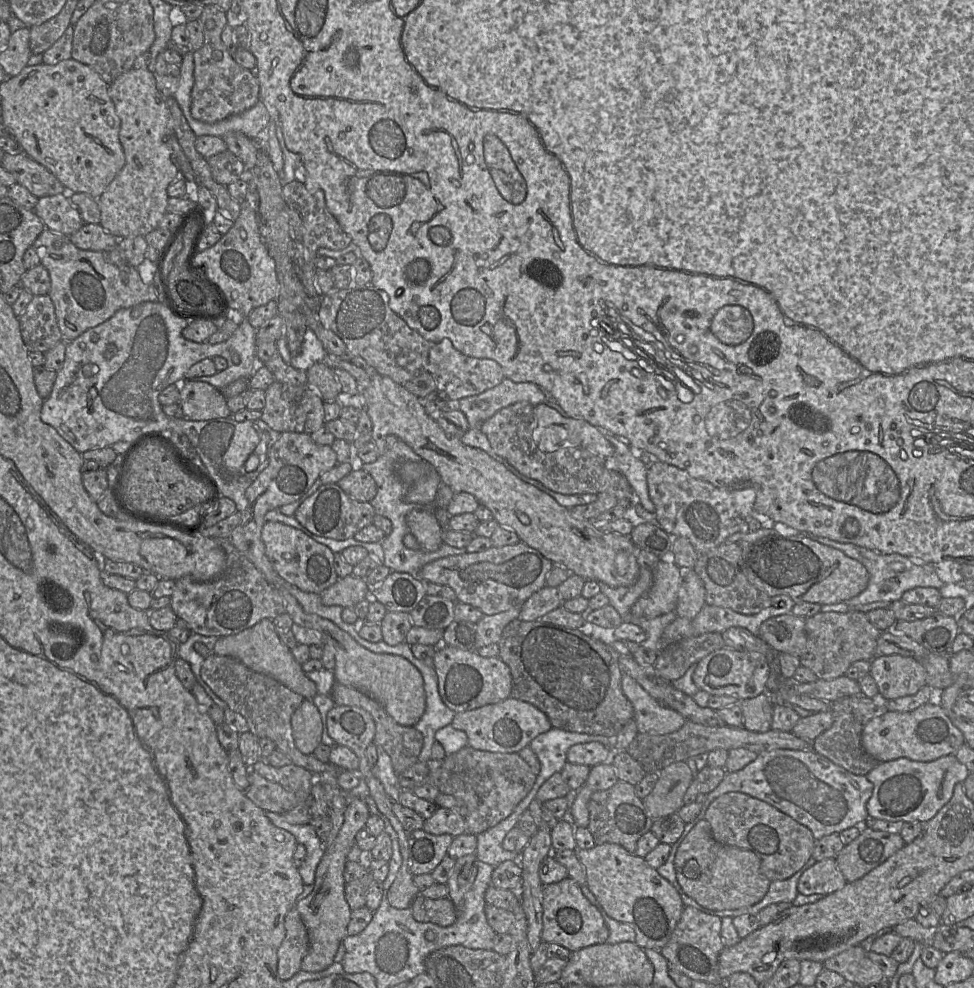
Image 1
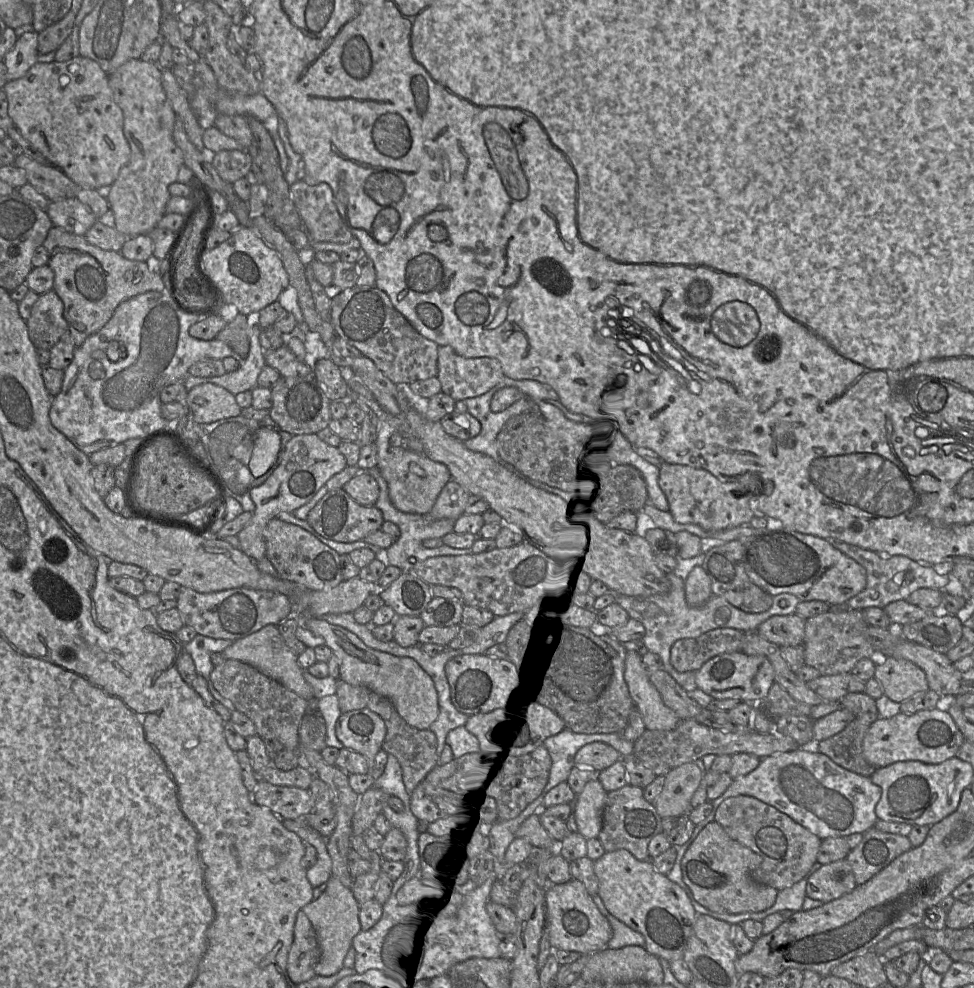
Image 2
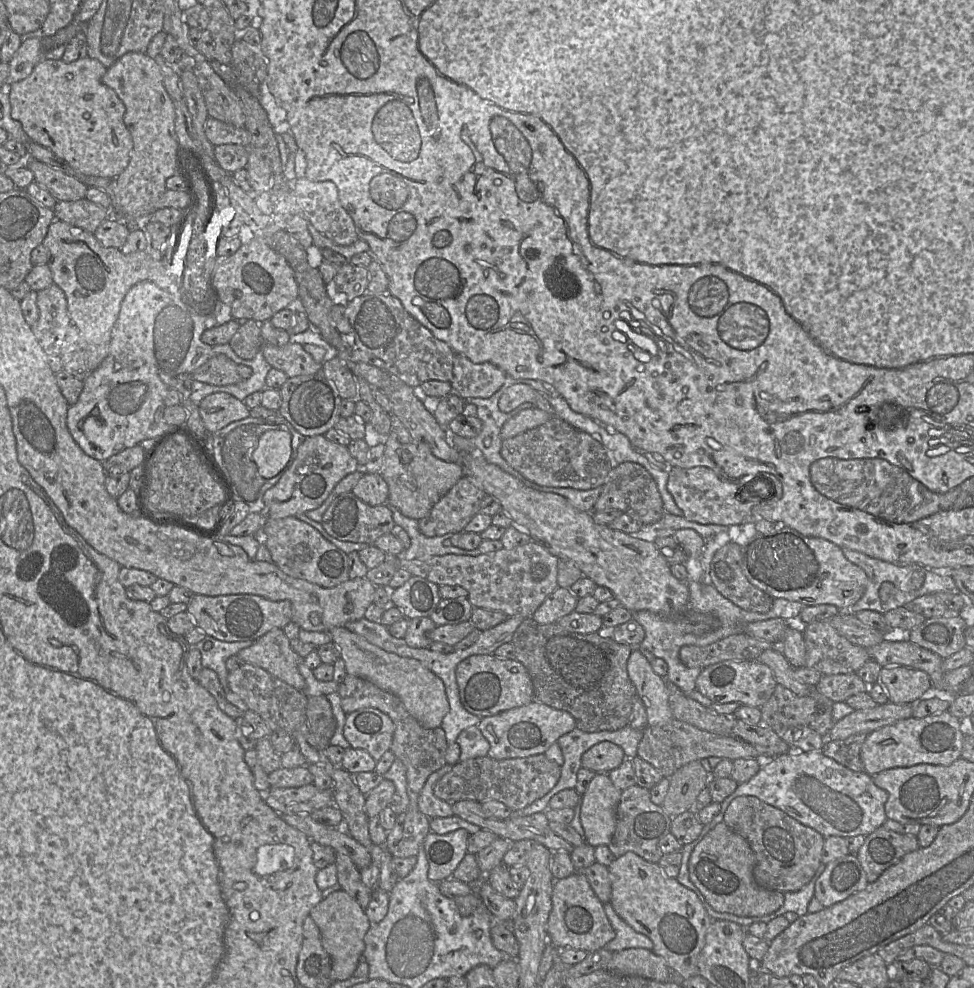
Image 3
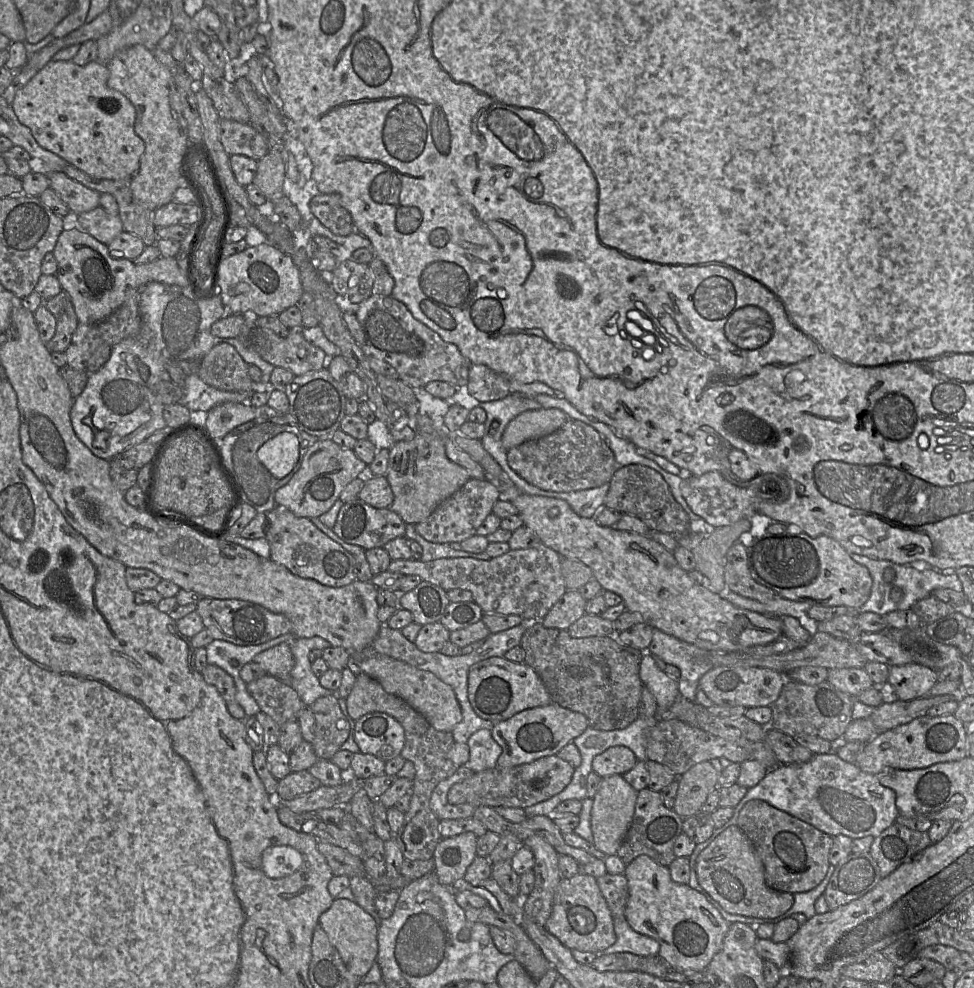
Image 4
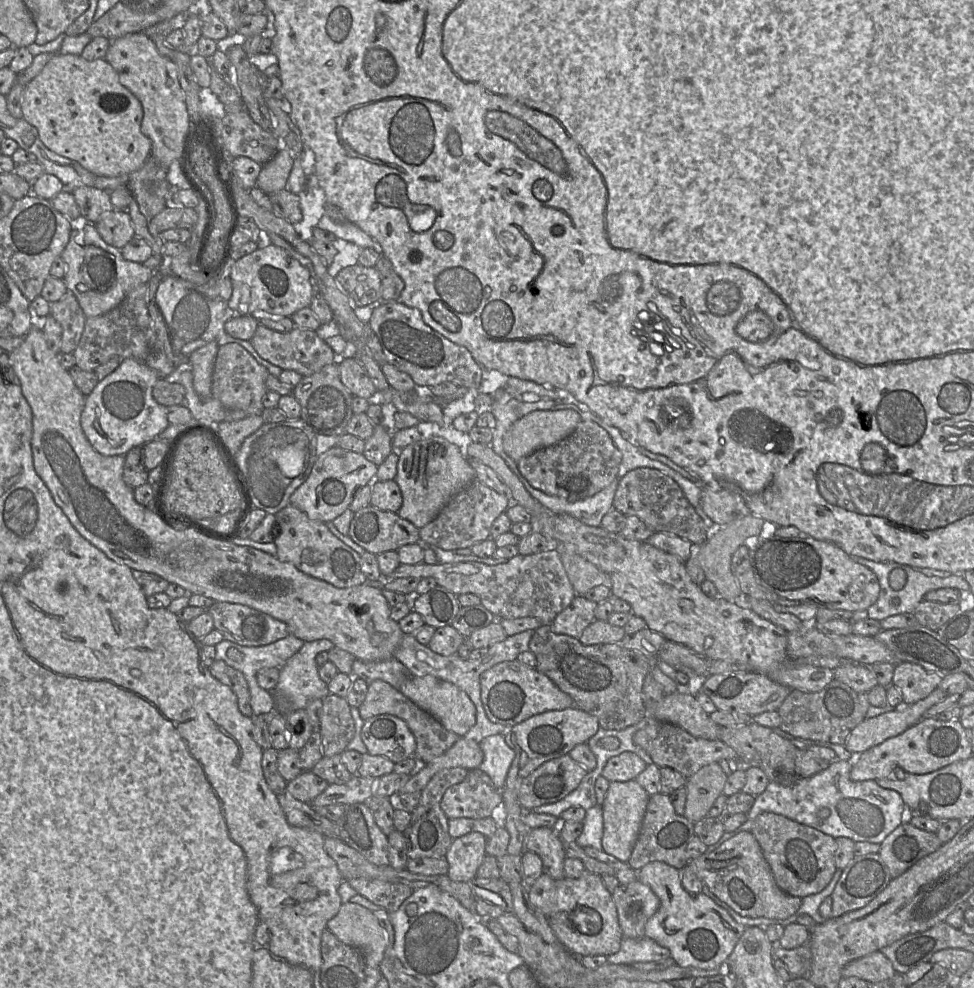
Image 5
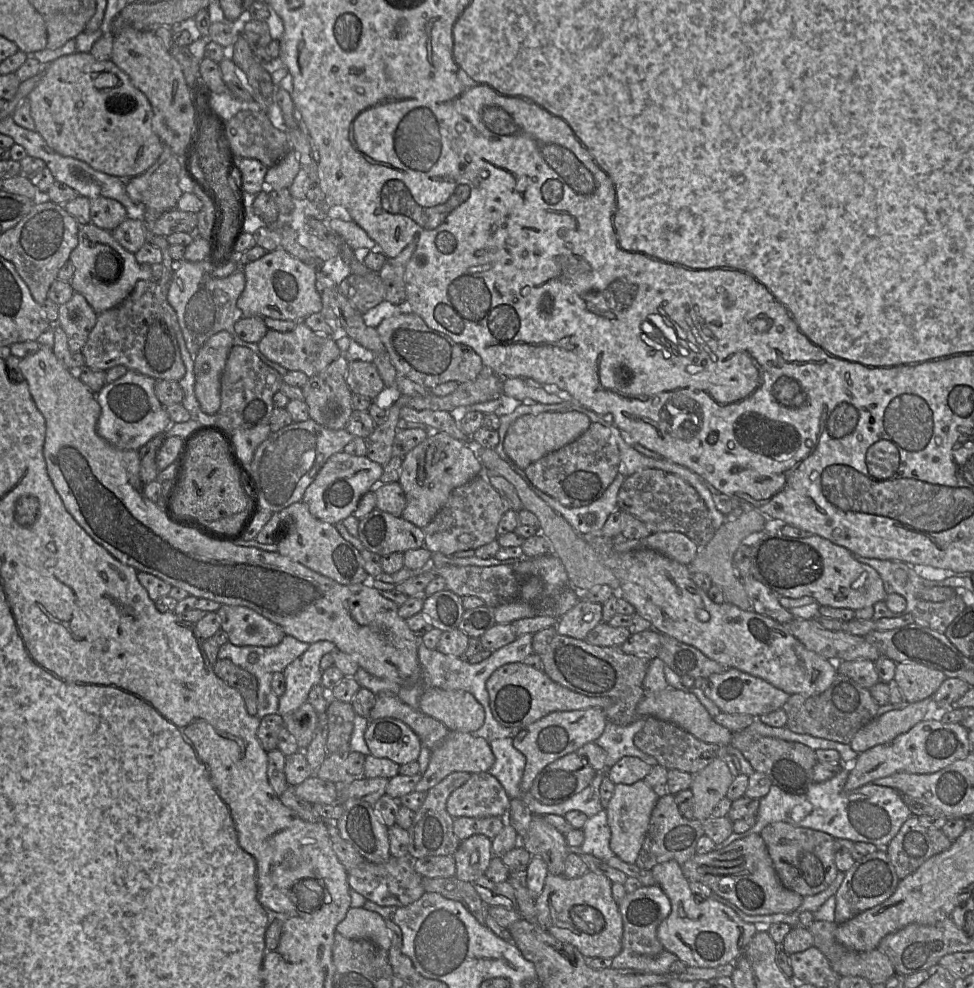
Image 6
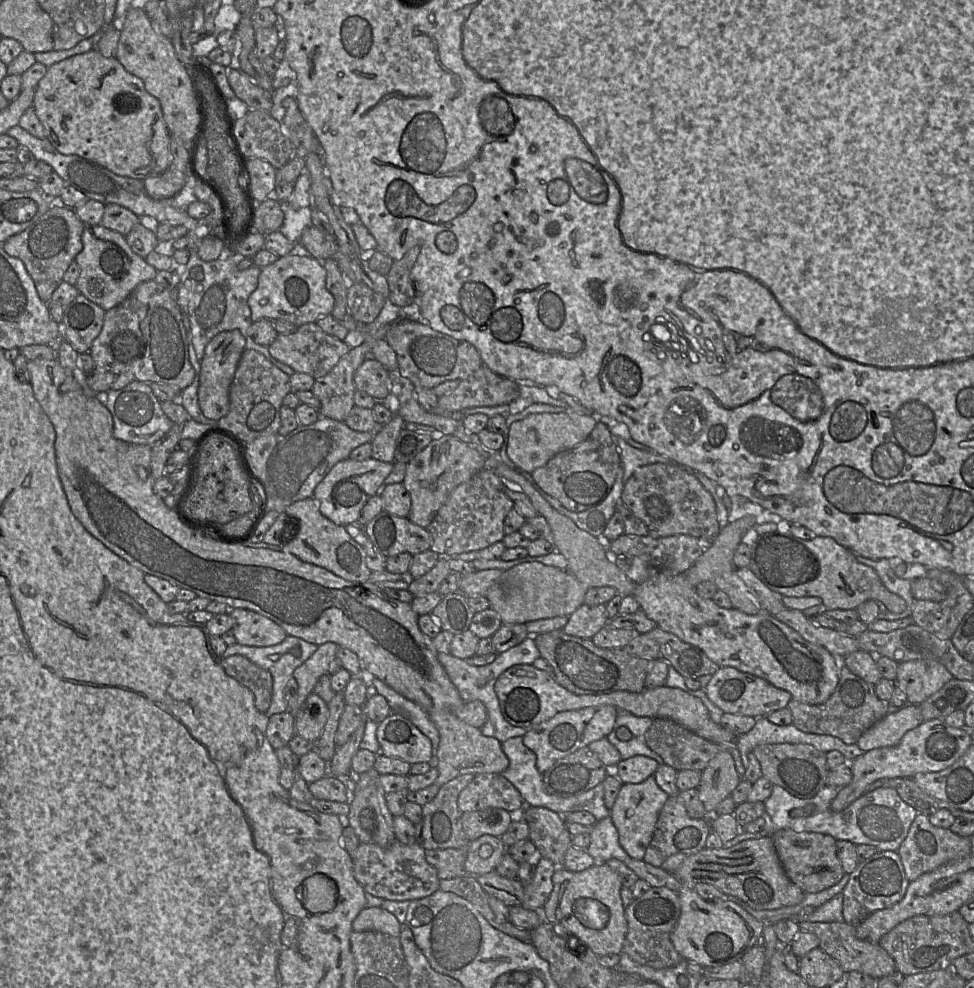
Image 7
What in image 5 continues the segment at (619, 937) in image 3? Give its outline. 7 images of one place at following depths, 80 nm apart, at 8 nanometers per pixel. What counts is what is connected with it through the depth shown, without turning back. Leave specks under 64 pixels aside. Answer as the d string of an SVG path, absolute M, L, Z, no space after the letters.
M623 936L619 951L615 954L607 956L607 961L610 964L632 965L636 962L658 962L668 958L671 958L670 951L646 936L638 939Z

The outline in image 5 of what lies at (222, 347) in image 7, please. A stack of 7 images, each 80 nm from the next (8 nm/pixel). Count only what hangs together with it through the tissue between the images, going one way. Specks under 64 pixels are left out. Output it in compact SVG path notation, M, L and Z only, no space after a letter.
M209 342L188 356L192 367L193 388L203 400L213 397L212 374L219 344Z

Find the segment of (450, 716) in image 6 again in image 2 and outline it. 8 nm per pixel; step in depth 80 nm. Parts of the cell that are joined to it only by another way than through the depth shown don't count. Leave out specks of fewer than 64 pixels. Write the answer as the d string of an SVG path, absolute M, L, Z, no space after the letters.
M298 618L298 626L321 636L338 658L340 680L365 686L388 698L400 716L415 728L429 729L438 718L439 702L435 684L430 675L414 659L395 656L368 647L356 634L320 618Z

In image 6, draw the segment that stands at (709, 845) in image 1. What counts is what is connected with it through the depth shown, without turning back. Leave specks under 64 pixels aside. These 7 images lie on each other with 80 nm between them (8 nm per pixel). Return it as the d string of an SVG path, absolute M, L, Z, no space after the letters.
M755 833L750 834L747 837L733 841L732 843L730 843L729 845L723 848L719 848L719 846L720 844L718 844L716 849L714 849L711 852L708 852L705 854L695 854L691 859L689 859L682 865L682 872L688 881L697 881L697 882L703 883L704 885L710 887L716 894L730 901L731 903L736 905L741 911L749 915L769 915L769 914L777 914L777 913L790 913L795 911L802 904L803 896L784 887L781 881L779 880L773 865L773 861L769 855L766 843L759 834L755 834Z

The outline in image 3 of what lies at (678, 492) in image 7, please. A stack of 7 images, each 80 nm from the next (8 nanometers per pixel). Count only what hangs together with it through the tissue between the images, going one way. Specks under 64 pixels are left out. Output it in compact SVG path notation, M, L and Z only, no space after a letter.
M624 462L615 466L609 473L602 487L593 511L619 510L641 522L653 525L666 513L657 483L651 474L640 464Z

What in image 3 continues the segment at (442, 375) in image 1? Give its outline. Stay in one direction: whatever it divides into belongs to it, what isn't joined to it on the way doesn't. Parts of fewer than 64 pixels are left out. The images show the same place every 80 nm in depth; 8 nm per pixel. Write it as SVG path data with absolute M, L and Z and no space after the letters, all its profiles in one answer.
M455 353L450 382L452 393L463 399L489 398L503 387L506 376L491 363L474 363L464 355Z

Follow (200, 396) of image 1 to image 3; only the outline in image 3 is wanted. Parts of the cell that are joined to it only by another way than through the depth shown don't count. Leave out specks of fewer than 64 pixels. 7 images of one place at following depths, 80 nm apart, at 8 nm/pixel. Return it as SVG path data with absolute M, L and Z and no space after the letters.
M217 392L206 396L198 405L200 417L208 433L214 433L232 422L250 416L250 409L234 396Z

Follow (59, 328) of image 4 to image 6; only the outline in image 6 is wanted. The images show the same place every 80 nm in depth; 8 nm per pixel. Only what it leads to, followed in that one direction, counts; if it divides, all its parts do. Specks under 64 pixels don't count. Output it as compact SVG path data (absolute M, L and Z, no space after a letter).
M79 293L59 306L57 324L65 332L72 353L81 353L89 334L95 326L98 314Z

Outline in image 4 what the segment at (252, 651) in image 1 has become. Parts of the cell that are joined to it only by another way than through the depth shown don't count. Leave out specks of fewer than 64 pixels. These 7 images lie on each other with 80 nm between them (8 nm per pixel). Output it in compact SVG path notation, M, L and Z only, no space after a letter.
M280 643L257 654L254 659L267 674L289 684L295 658L288 643Z

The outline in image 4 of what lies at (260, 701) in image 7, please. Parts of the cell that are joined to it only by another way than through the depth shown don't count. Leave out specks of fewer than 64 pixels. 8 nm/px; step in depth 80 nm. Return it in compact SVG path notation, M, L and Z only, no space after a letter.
M207 665L201 672L204 680L214 686L224 699L229 713L236 719L244 720L244 709L236 701L236 686L234 679L222 668Z

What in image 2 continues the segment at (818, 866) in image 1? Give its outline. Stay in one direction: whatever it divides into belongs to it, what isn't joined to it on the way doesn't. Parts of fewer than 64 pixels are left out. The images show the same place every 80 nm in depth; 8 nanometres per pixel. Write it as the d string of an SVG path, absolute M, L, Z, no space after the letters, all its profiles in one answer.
M846 858L822 865L808 876L806 895L823 903L838 899L857 886L853 869Z

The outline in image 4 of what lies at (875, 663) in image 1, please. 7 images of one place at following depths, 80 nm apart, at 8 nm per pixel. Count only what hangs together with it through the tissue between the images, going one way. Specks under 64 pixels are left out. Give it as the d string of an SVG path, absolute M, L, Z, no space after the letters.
M914 662L890 667L887 680L901 701L925 696L937 681L937 671Z

